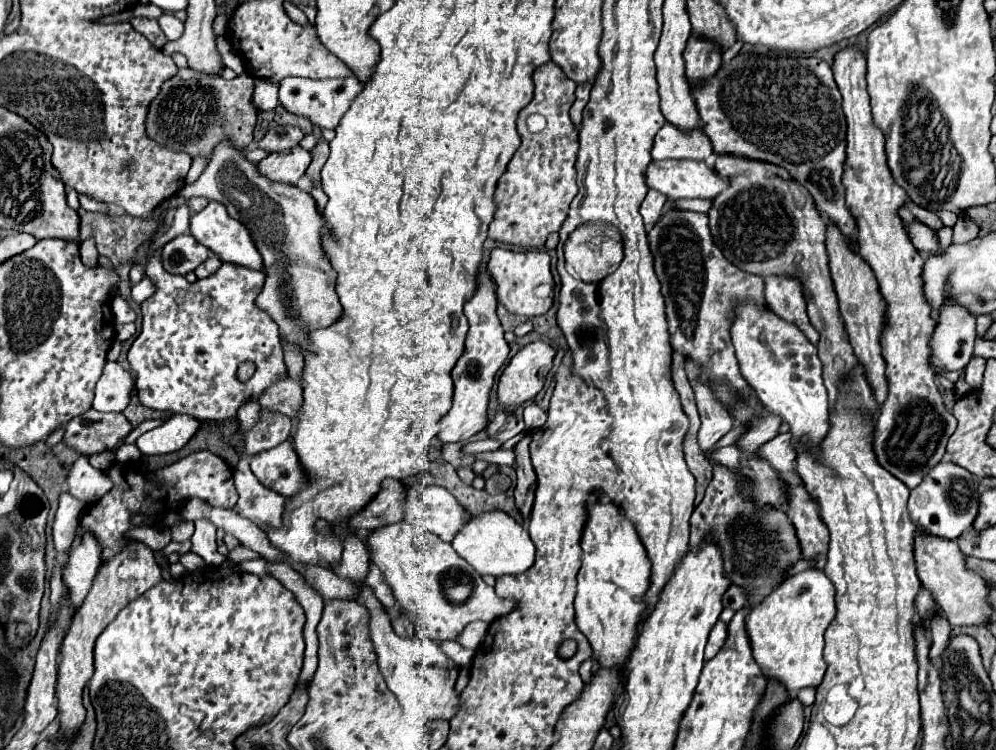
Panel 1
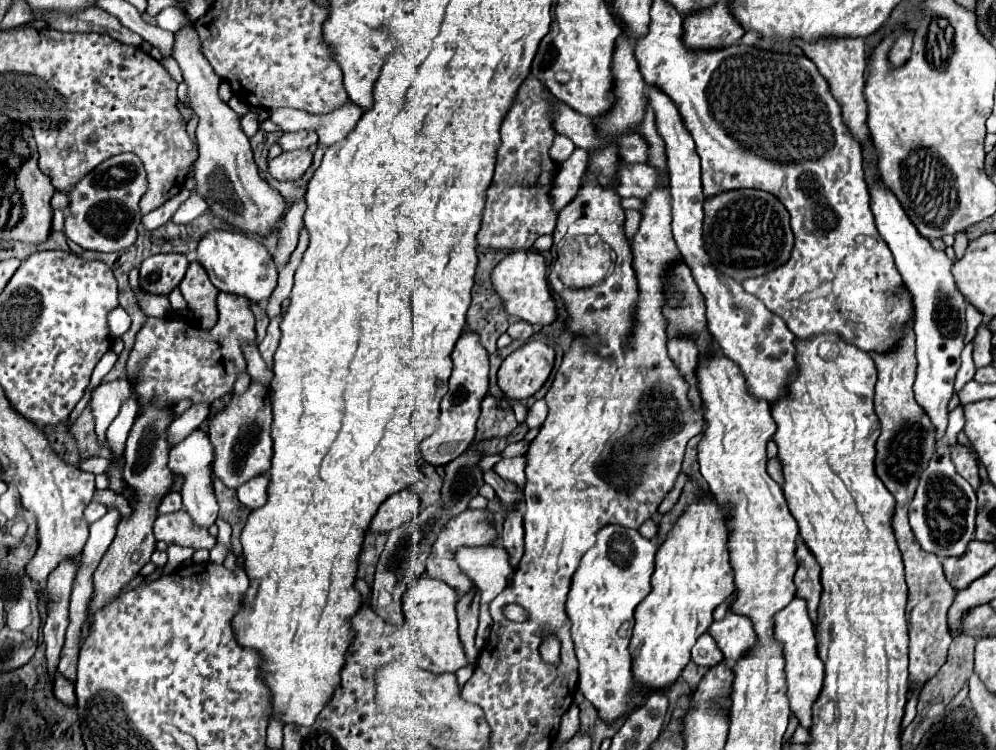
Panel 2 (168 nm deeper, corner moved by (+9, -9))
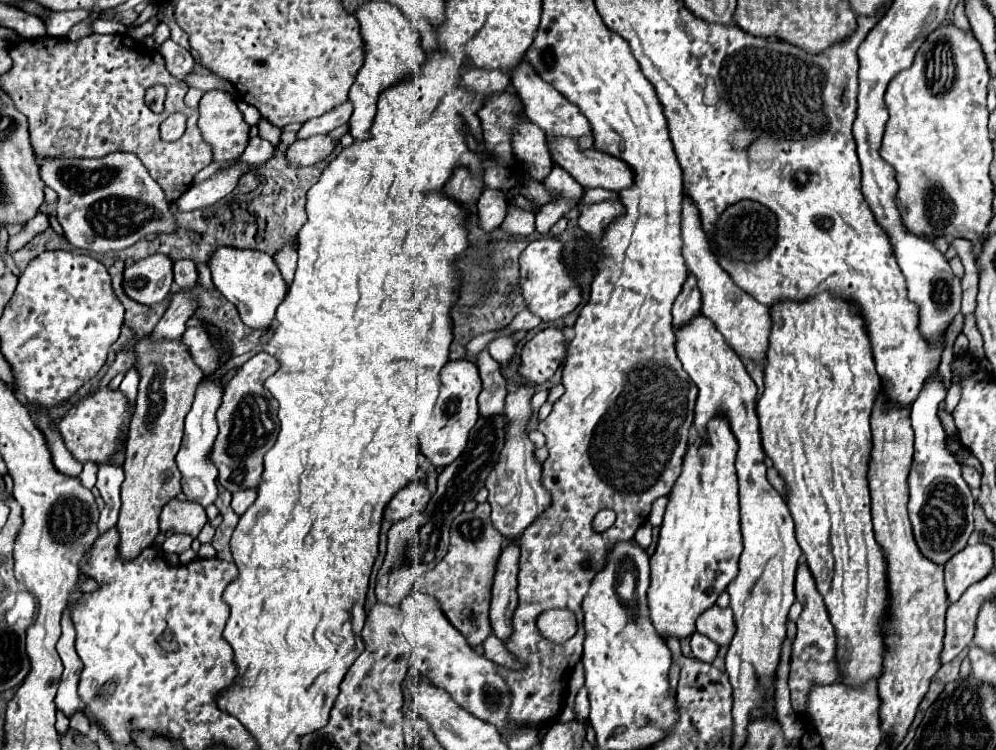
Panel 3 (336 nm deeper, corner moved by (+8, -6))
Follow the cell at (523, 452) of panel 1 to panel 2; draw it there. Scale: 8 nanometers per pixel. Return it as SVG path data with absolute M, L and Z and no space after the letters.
M514 508L506 514L504 520L504 532L502 532L502 546L510 556L512 570L518 570L518 562L522 558L524 548L524 526L522 526L522 510Z

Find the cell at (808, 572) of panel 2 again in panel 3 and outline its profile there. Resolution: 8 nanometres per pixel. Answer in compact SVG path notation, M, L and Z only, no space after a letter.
M801 563L797 569L795 579L795 595L797 601L803 605L803 613L797 621L797 639L793 643L791 653L791 673L789 673L789 687L791 687L791 705L801 721L805 721L805 705L807 705L807 693L813 683L839 683L839 671L835 663L835 631L827 615L827 607L823 603L823 597L819 595L813 575L807 567L807 563Z

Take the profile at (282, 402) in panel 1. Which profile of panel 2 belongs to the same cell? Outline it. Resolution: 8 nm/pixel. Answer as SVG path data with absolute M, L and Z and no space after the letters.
M242 344L242 352L244 352L246 364L248 364L248 374L250 374L254 380L262 380L262 382L268 386L270 380L272 380L272 370L268 370L268 366L266 366L266 362L262 360L258 348L252 346L252 344Z

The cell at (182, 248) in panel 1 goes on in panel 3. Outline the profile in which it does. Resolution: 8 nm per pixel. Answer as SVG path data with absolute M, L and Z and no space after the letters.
M151 255L135 261L123 273L125 293L143 305L163 301L173 285L173 261L167 255Z

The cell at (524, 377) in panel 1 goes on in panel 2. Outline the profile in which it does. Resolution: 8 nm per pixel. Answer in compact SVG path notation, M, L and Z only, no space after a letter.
M532 340L512 352L498 370L498 386L510 400L536 394L554 368L556 352L548 342Z

